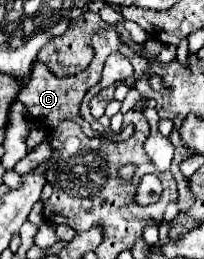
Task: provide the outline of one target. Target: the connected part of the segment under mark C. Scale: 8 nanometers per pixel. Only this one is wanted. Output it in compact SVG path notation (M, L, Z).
M101 30L101 32L95 32L95 34L93 34L93 40L91 40L93 50L95 50L95 56L93 56L89 68L85 68L85 72L79 72L77 76L71 76L71 78L65 78L65 80L55 78L55 76L49 72L49 68L47 68L45 64L35 62L35 64L33 64L33 72L31 72L31 74L33 74L33 80L19 92L19 100L27 104L27 110L29 110L31 118L35 118L41 126L47 126L47 130L53 130L53 128L57 128L57 124L59 124L61 120L71 118L71 120L79 122L79 124L85 128L85 132L89 132L89 136L93 136L91 126L89 126L89 124L83 120L83 116L79 114L81 100L83 100L83 96L87 94L87 90L89 90L91 86L95 86L95 84L101 80L103 62L105 62L105 58L107 58L109 54L115 52L117 42L119 42L117 30Z

